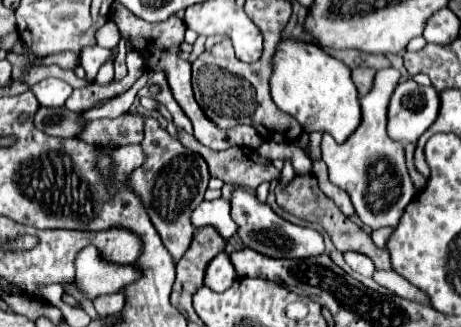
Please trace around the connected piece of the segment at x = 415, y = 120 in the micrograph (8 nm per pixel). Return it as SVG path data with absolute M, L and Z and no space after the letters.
M412 79L400 83L388 109L388 133L400 143L414 143L436 121L440 99L434 87L422 87Z

